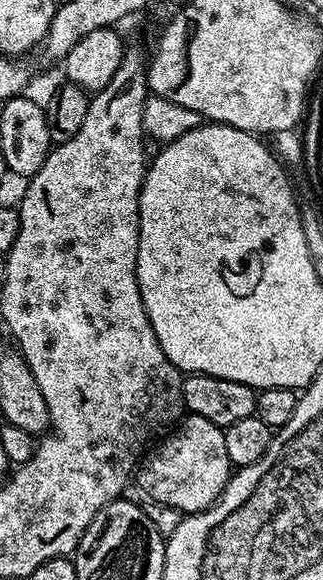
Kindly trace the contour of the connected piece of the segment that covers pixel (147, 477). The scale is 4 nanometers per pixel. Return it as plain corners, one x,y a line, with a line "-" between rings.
187,413
180,424
175,425
161,439
163,442
158,447
155,445
141,459
136,470
137,486
162,504
182,511
183,515
198,514
208,509
218,501
230,482
232,467
228,447
224,444
225,435
225,429
212,424
212,420

